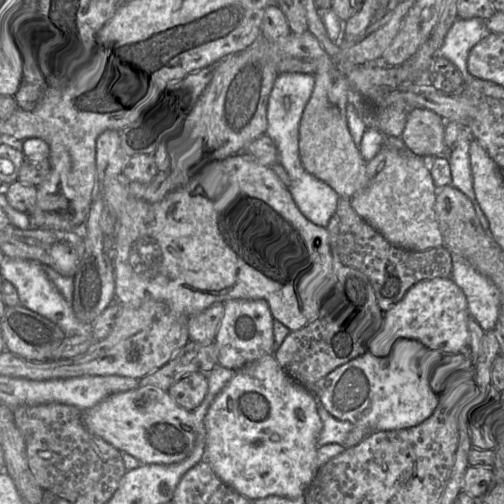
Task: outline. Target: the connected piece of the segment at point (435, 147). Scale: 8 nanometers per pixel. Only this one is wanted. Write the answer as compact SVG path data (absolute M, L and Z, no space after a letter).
M413 108L407 112L401 140L405 147L424 158L445 157L450 148L444 141L446 121L426 108Z

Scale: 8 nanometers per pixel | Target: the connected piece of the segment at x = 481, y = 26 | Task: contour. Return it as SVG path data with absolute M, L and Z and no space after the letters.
M457 18L447 32L437 55L441 55L451 61L464 81L470 81L475 77L468 71L467 61L469 52L489 34L490 31L486 26L486 20L481 18Z

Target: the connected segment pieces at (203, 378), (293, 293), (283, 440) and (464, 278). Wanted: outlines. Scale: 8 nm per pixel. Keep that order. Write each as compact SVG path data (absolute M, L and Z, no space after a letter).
M201 372L187 374L171 385L167 391L176 404L193 411L202 403L208 392L207 374Z
M239 154L225 163L186 177L157 203L149 203L135 197L129 190L128 181L122 175L112 179L105 179L100 195L116 215L114 246L115 300L120 304L137 307L146 300L153 299L166 303L177 314L193 316L215 303L225 303L232 299L263 299L268 303L273 319L281 321L290 331L294 331L302 328L313 319L329 295L332 253L327 228L315 226L307 220L296 206L289 190L282 185L271 167L259 164L249 154Z
M274 354L237 370L205 417L205 458L216 475L254 501L268 496L305 497L318 470L318 439L323 424L318 400L279 365Z
M451 253L451 258L450 278L465 294L470 317L486 332L495 329L502 308L500 290L461 255Z

